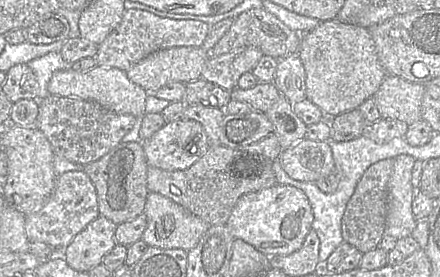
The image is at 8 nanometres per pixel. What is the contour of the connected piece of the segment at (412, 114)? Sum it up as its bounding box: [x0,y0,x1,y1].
[372,75,424,126]

